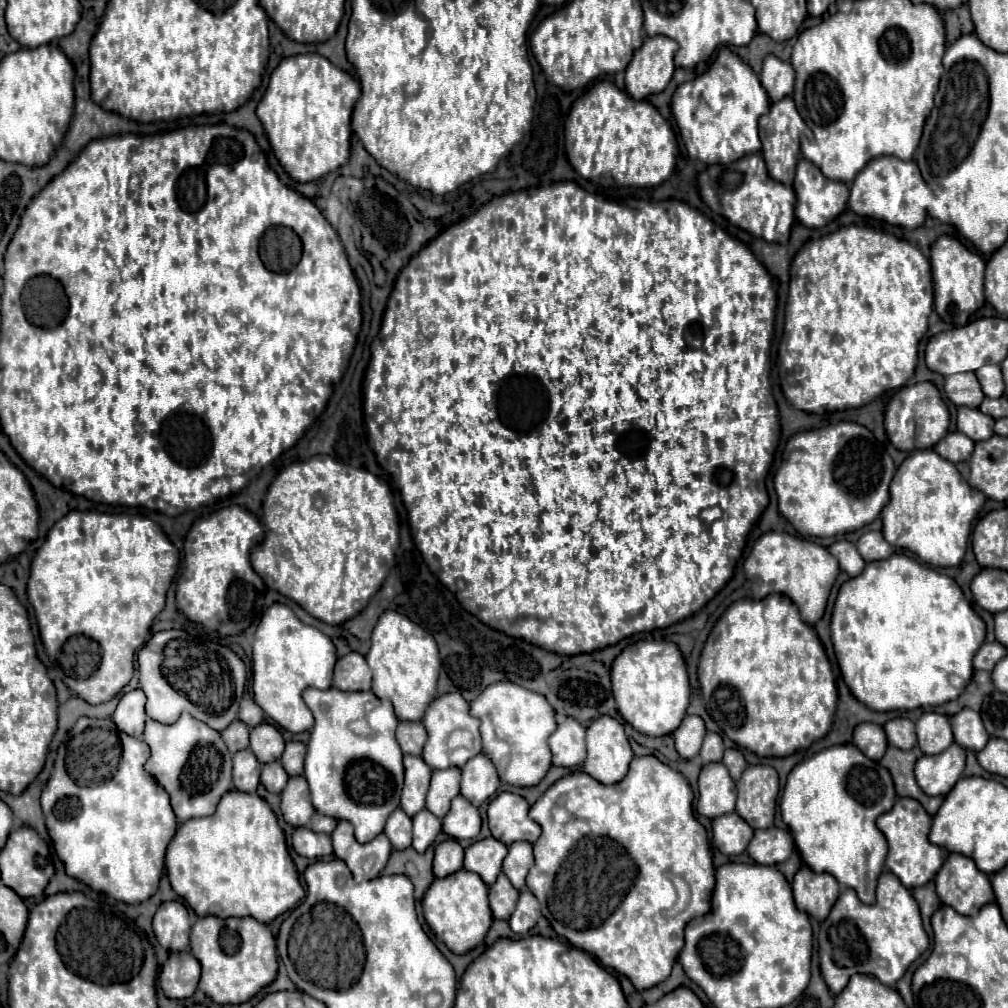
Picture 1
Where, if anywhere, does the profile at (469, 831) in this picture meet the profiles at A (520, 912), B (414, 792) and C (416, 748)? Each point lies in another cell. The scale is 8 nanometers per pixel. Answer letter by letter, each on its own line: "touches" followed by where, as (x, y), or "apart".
A: apart
B: apart
C: apart

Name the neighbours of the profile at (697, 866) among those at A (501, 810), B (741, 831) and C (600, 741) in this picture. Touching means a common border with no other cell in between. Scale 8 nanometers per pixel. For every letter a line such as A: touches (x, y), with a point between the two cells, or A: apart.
A: touches (535, 822)
B: touches (709, 836)
C: touches (602, 782)

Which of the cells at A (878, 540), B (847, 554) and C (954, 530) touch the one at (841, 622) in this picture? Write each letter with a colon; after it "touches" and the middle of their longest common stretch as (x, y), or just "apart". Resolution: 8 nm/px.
A: touches (881, 559)
B: touches (860, 572)
C: touches (929, 565)

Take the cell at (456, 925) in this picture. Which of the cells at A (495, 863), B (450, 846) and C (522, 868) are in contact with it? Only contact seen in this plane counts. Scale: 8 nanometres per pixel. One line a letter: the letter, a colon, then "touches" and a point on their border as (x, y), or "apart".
A: touches (477, 874)
B: touches (448, 875)
C: apart

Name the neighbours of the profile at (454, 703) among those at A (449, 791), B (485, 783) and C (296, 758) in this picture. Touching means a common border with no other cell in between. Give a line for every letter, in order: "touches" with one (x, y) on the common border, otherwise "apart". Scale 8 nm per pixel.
A: touches (446, 768)
B: touches (471, 758)
C: apart

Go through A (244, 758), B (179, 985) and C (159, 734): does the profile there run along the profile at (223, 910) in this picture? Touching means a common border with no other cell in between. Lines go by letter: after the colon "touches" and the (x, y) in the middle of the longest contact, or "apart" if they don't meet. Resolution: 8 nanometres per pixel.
A: touches (244, 791)
B: apart
C: touches (213, 811)

